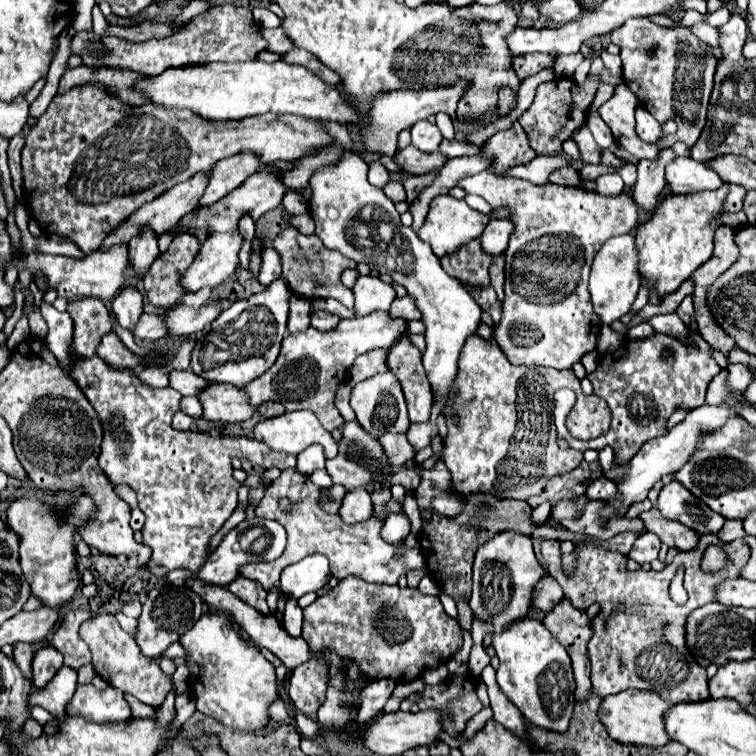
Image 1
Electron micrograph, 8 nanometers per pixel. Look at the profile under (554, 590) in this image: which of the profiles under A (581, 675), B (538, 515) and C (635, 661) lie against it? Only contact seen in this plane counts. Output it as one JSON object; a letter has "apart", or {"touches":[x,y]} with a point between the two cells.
{"A":{"touches":[556,605]},"B":"apart","C":{"touches":[557,583]}}

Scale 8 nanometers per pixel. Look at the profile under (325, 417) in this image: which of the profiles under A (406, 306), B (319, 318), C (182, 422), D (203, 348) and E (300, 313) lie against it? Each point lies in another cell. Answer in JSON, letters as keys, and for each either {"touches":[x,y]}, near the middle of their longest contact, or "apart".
{"A":{"touches":[396,317]},"B":{"touches":[325,330]},"C":"apart","D":{"touches":[271,366]},"E":{"touches":[298,331]}}

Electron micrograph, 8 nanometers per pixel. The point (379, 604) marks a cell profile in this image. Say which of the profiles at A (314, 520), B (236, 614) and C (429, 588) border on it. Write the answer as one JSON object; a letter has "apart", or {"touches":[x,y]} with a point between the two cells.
{"A":{"touches":[367,580]},"B":{"touches":[308,645]},"C":{"touches":[426,594]}}

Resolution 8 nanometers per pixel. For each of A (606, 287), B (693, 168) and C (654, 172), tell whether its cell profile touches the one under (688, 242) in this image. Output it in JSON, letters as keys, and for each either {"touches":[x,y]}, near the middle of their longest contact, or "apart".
{"A":{"touches":[637,255]},"B":{"touches":[696,191]},"C":{"touches":[653,208]}}

